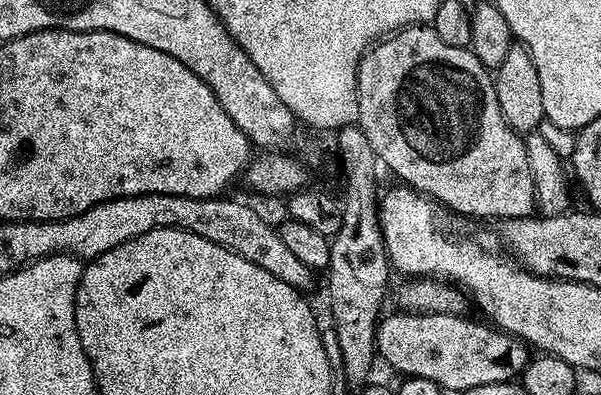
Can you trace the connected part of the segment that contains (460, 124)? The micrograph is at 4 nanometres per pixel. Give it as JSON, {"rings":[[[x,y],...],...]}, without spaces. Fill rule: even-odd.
{"rings":[[[410,25],[403,27],[400,31],[392,32],[388,37],[382,38],[370,46],[357,66],[357,119],[378,160],[384,166],[386,163],[401,178],[398,180],[402,184],[412,187],[414,191],[420,191],[422,195],[427,195],[430,199],[438,201],[456,214],[472,217],[474,220],[501,219],[500,221],[508,221],[526,218],[534,210],[533,178],[530,175],[525,143],[510,130],[501,115],[499,101],[496,99],[494,76],[479,62],[469,47],[447,45],[447,41],[443,41],[443,37],[439,37],[439,33],[435,33],[432,26]]]}

